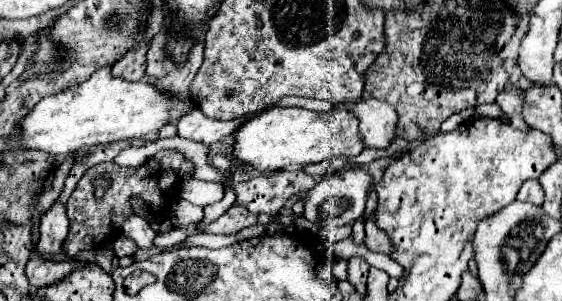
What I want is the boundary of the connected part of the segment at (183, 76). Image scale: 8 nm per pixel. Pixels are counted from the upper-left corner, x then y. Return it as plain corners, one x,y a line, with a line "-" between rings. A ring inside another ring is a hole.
164,27
150,43
146,75
156,79
156,81
152,81
152,85
158,91
174,95
180,101
190,101
192,99
190,83
192,83
198,67
202,65
204,45
200,45
200,49
192,51
192,57
188,57
188,65
180,65
180,69
176,69
176,65
168,65
168,61
164,61
164,49
160,49
160,41
164,41

